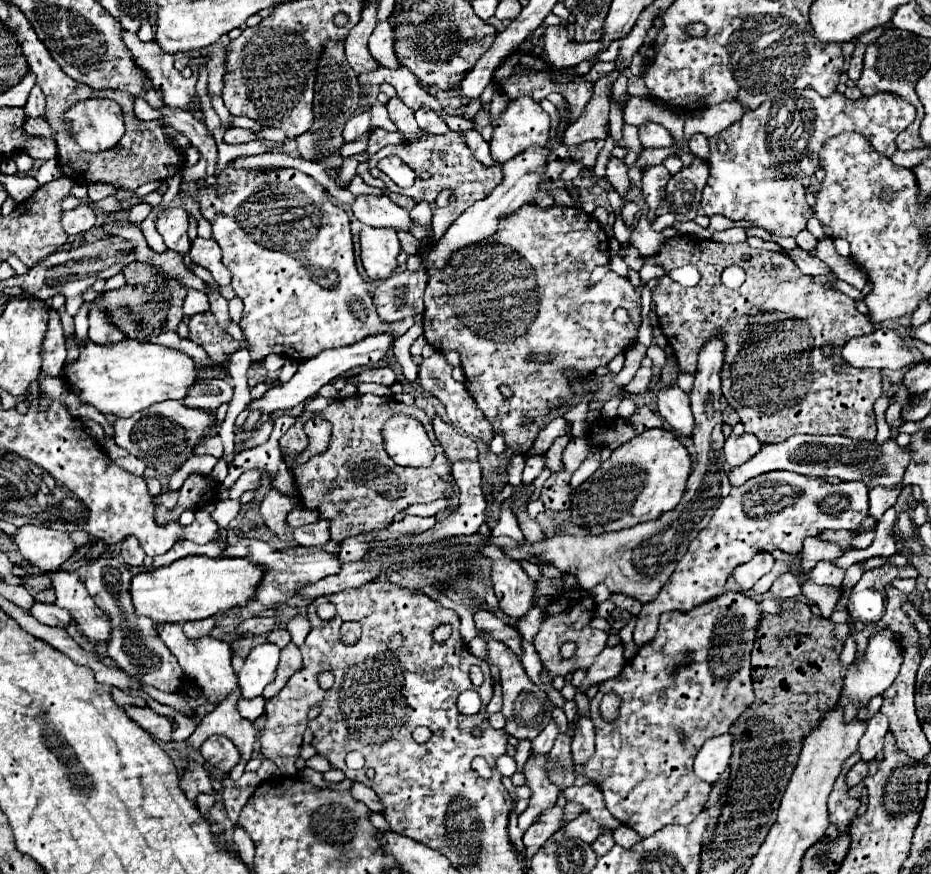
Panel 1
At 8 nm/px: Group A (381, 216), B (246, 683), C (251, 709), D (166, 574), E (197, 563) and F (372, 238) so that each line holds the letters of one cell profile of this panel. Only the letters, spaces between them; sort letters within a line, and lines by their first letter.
A
B
C
D E
F

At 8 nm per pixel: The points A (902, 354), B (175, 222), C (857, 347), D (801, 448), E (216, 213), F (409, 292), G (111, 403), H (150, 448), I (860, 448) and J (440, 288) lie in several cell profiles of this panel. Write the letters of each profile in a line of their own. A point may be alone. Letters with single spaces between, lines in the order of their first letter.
A C
B
D I
E
F
G
H
J

